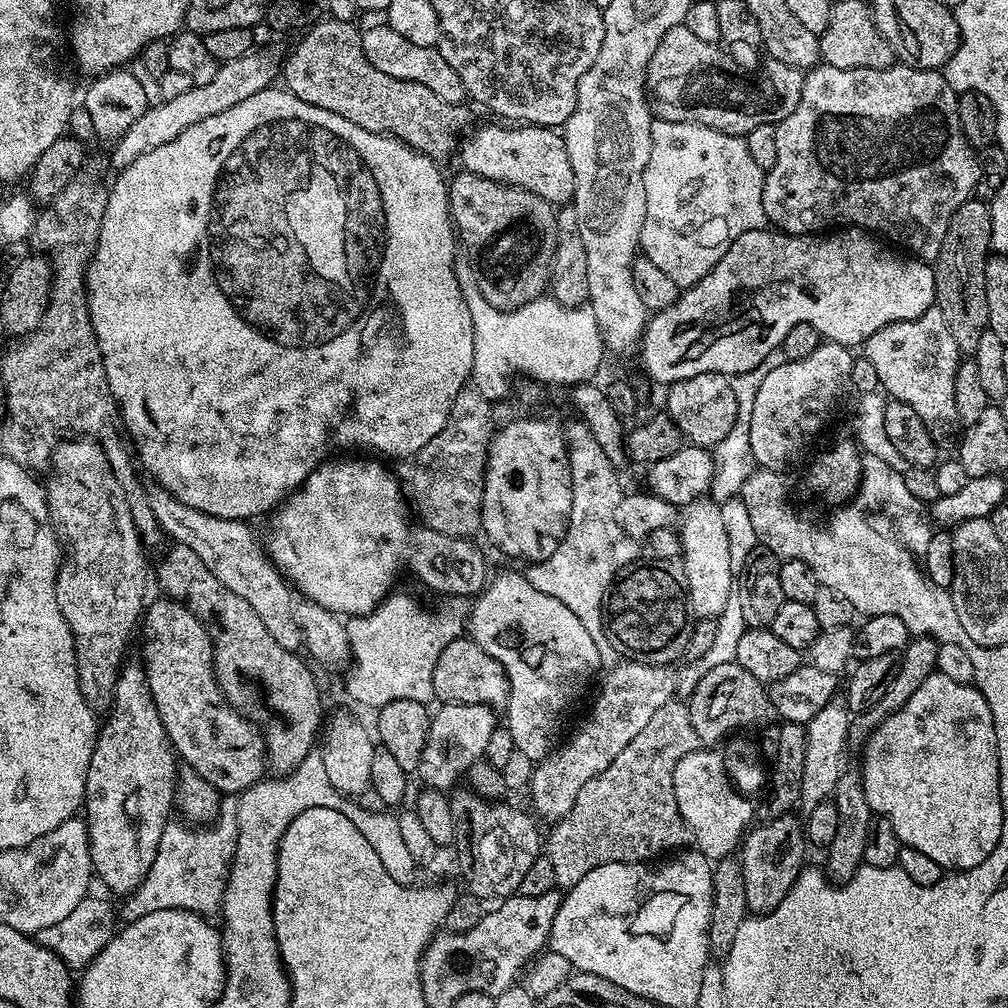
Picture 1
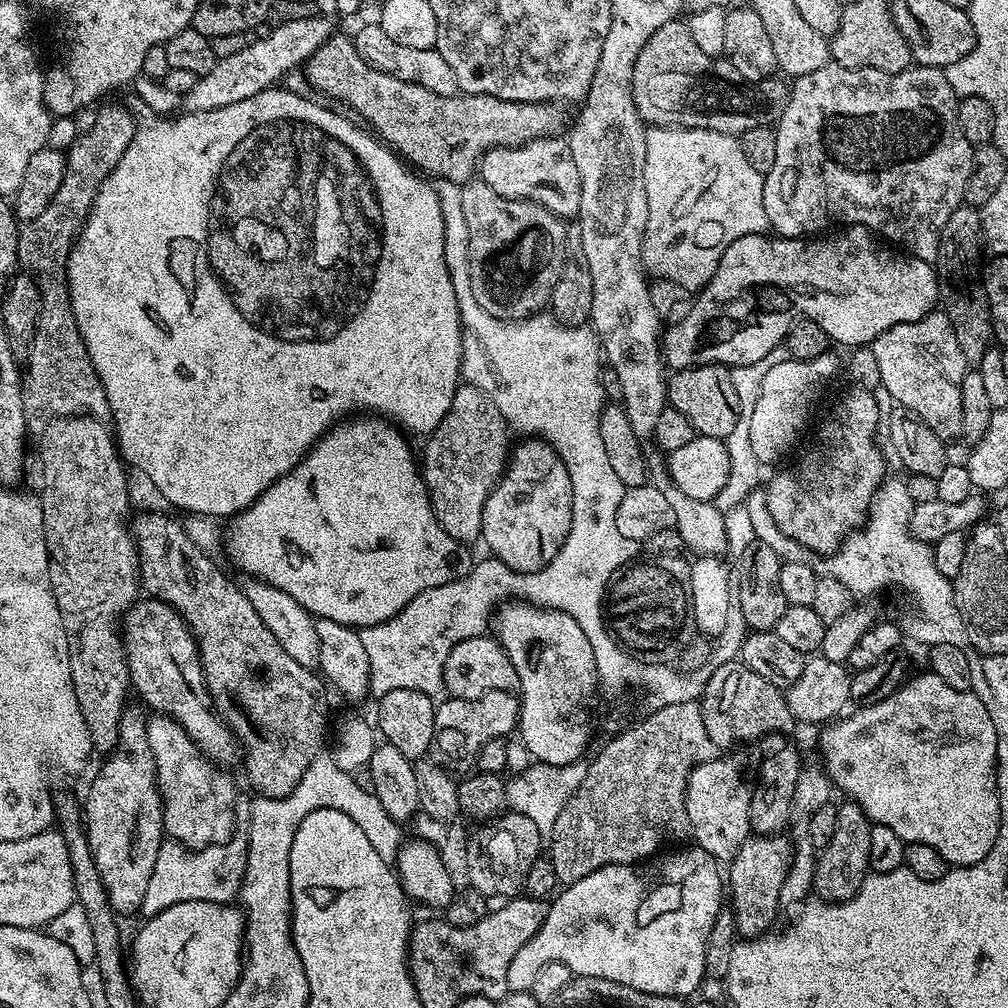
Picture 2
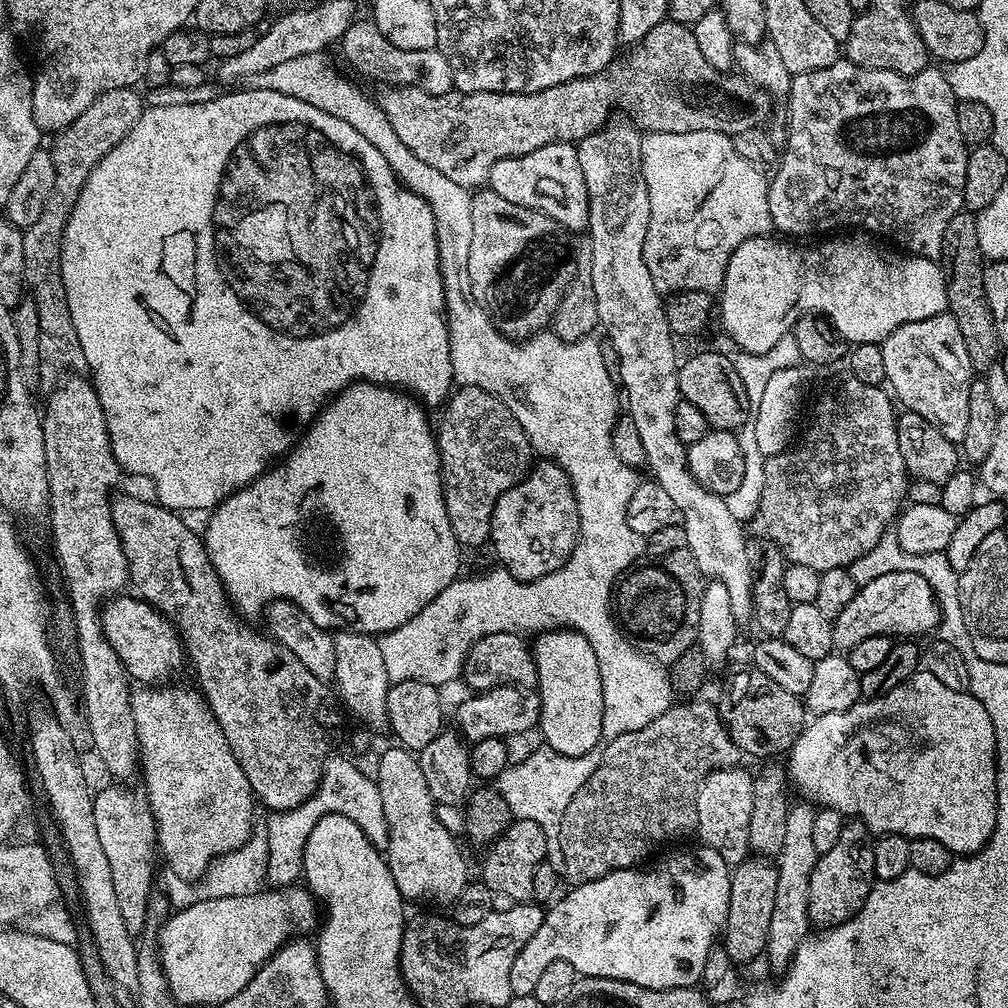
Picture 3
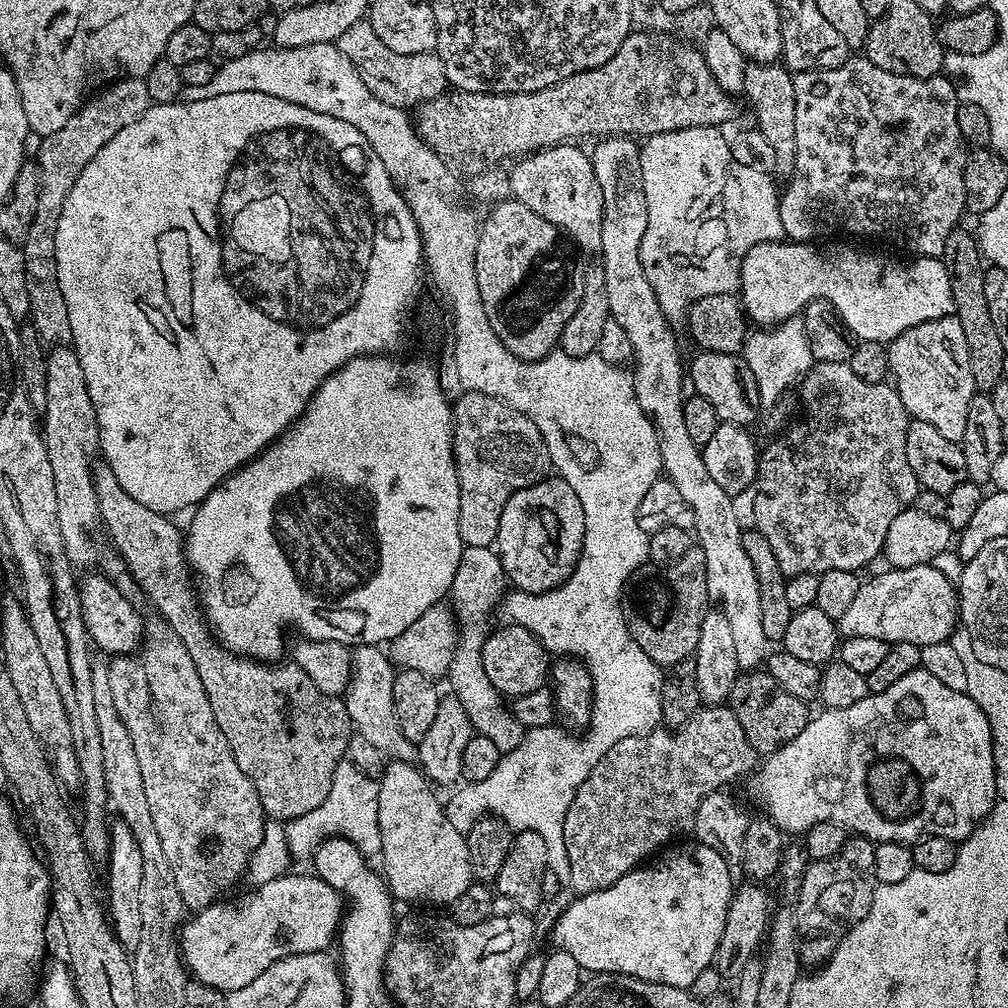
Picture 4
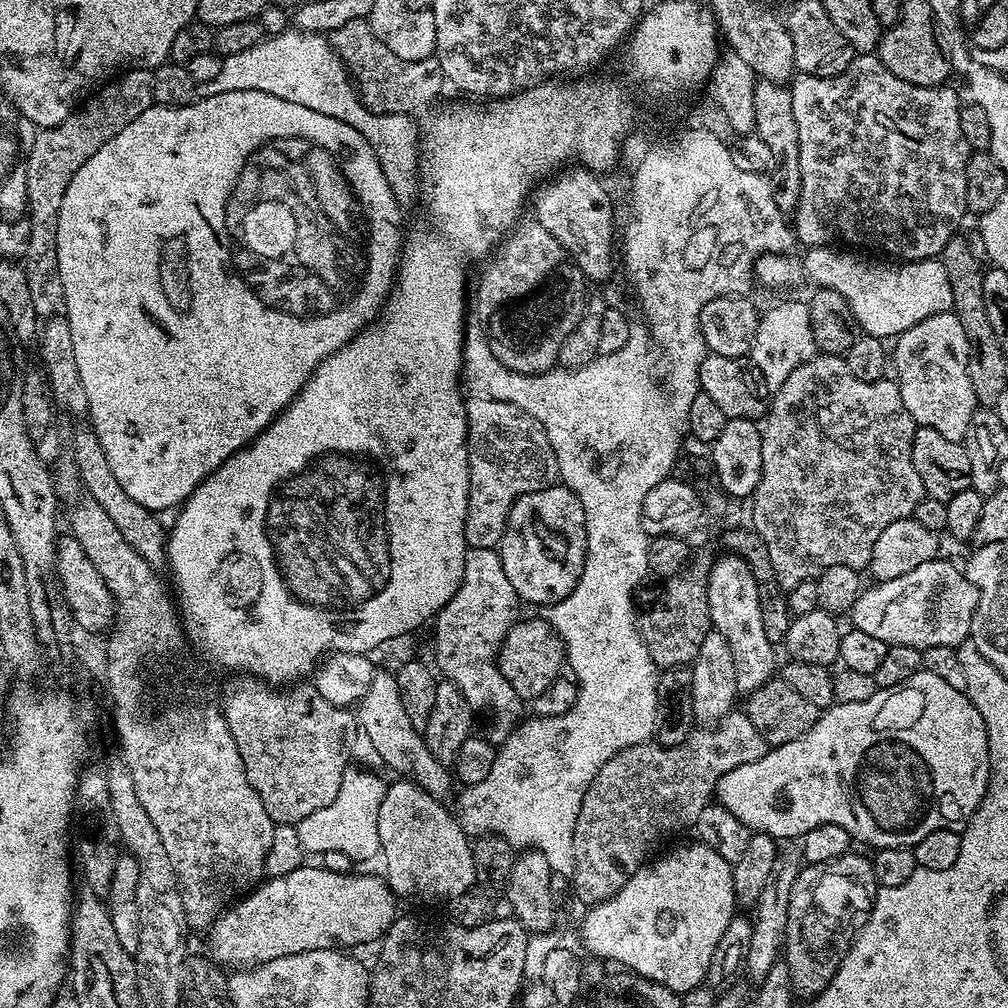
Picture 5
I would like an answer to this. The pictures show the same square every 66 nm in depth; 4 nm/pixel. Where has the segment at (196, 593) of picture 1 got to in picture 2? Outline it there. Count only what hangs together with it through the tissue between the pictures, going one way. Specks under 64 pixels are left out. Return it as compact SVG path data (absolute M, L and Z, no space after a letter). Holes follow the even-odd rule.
M144 512L141 516L133 515L131 517L130 531L136 541L136 553L140 559L140 582L143 591L151 599L161 600L169 604L187 622L188 631L195 638L196 645L200 651L204 681L208 687L208 692L212 696L213 705L216 711L220 713L220 719L228 725L228 729L236 736L239 747L242 749L242 764L244 760L244 768L248 771L249 782L257 788L255 791L261 796L282 798L290 795L298 786L298 782L302 782L302 774L306 774L310 762L314 762L314 758L321 755L323 749L320 747L323 746L324 735L328 732L328 704L324 701L325 681L313 669L294 662L294 658L290 658L290 654L286 654L286 650L282 650L282 646L278 646L278 638L274 638L274 634L270 634L270 630L266 630L265 624L262 623L262 618L258 618L258 613L254 610L254 606L250 606L250 598L246 598L243 587L239 583L235 584L212 561L213 557L209 553L203 552L198 546L194 546L194 542L190 542L190 538L184 532L184 525L179 519L177 521L171 520L170 517L163 516L160 512Z

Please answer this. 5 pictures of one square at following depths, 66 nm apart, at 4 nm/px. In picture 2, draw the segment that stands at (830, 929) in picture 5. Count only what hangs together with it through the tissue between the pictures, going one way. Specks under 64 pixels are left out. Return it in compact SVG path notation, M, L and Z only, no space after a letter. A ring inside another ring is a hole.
M849 800L842 802L836 807L837 821L834 835L816 858L812 886L815 895L825 902L850 899L870 874L868 863L870 862L870 830L873 824L857 803Z

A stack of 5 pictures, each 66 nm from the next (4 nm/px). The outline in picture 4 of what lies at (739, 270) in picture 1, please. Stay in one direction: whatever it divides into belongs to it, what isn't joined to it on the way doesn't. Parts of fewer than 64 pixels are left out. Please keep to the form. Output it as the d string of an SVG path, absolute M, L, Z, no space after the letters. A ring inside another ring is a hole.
M783 239L762 242L754 246L746 254L746 258L740 267L740 287L738 297L743 304L743 309L747 313L747 319L756 326L773 326L783 320L795 317L803 313L811 300L825 300L834 306L834 310L842 318L842 322L848 327L857 341L873 340L879 344L897 340L899 336L908 328L922 326L922 322L934 322L938 318L946 318L954 313L954 290L950 290L950 274L946 270L943 259L934 256L917 256L915 258L900 258L904 260L895 260L892 256L879 256L876 252L863 252L860 248L851 248L848 244L824 244L828 242L785 242Z

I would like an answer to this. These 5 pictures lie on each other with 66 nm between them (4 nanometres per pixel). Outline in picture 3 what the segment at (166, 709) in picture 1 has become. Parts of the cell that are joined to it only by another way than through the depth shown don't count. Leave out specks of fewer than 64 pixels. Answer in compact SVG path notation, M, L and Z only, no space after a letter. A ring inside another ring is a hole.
M117 594L102 604L100 625L106 634L106 642L114 646L114 654L124 664L124 671L133 681L144 686L164 682L168 675L186 660L184 645L176 627L163 616L153 604L132 594Z

